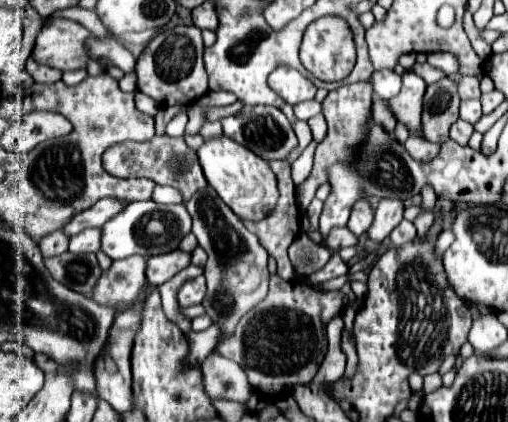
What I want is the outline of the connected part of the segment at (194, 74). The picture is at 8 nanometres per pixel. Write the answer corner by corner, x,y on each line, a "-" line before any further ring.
194,25
166,27
136,61
138,91
150,95
160,107
186,105
208,93
208,75
202,61
202,33

